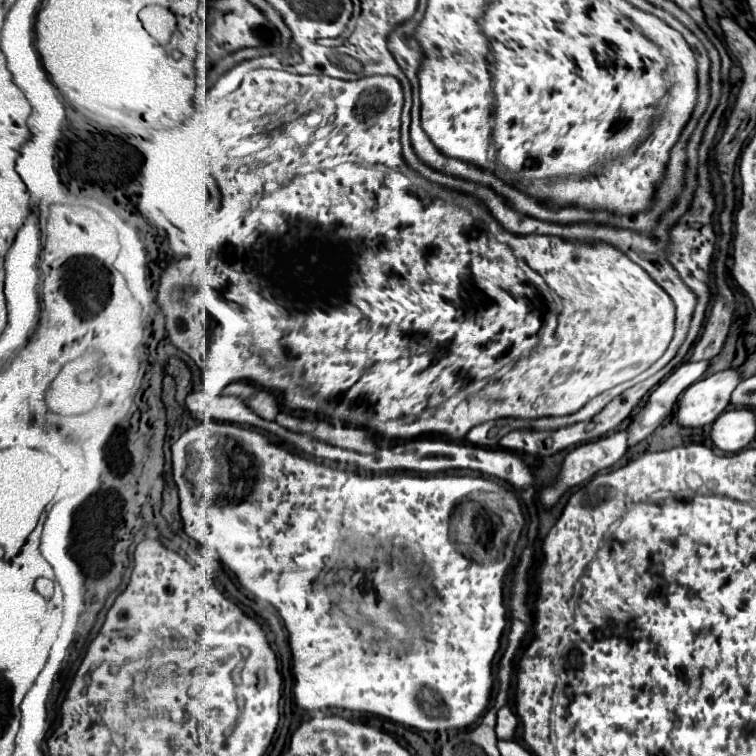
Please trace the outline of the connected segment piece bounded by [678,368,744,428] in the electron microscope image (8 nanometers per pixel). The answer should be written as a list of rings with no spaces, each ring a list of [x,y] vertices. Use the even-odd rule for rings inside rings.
[[[730,368],[692,384],[678,404],[680,424],[688,428],[712,424],[712,420],[716,420],[730,406],[732,392],[742,380],[742,372]]]

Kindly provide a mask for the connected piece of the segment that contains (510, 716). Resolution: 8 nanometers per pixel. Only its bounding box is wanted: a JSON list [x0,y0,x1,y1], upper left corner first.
[496,706,518,740]

